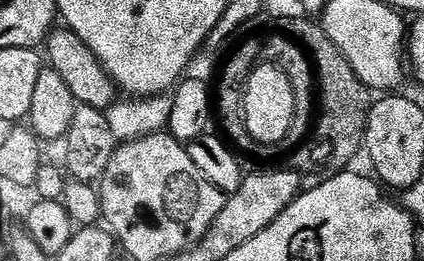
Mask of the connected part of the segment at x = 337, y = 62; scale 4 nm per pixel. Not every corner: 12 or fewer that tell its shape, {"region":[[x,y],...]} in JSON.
{"region":[[311,17],[279,33],[309,51],[318,79],[299,173],[347,171],[364,150],[373,91]]}

